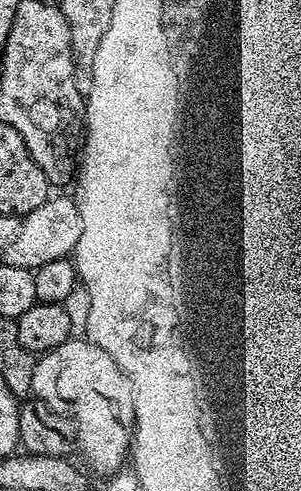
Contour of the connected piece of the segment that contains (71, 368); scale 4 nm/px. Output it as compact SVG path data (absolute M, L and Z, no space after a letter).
M72 336L65 344L53 348L48 354L38 355L33 368L31 394L38 401L52 406L58 414L66 414L74 422L78 453L83 453L88 466L86 469L92 475L115 474L122 468L123 461L128 461L135 428L133 384L127 379L127 373L115 363L113 356L105 352L105 348L93 344L86 337Z

